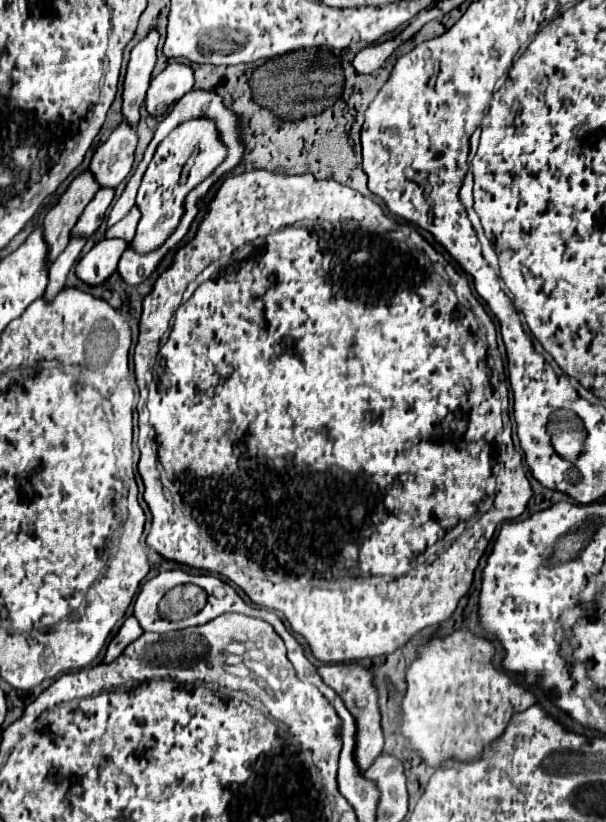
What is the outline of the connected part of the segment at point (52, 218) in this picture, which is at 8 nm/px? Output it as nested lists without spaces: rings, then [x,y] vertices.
[[[84,172],[72,180],[68,190],[62,194],[60,202],[46,214],[44,240],[50,248],[48,266],[58,258],[58,252],[62,252],[70,242],[70,230],[74,228],[80,214],[84,212],[84,208],[96,192],[98,186],[94,184],[94,178],[90,176],[90,172]]]

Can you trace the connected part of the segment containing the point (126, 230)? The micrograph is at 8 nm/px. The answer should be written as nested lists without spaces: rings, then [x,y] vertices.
[[[132,208],[132,212],[126,218],[122,218],[118,224],[114,224],[106,230],[106,238],[122,238],[126,242],[132,242],[138,220],[140,220],[140,210]]]

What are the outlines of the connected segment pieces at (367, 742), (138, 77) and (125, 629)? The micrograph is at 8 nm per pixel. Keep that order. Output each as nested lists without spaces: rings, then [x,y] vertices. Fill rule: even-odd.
[[[322,664],[318,668],[318,674],[322,676],[322,680],[334,688],[338,692],[338,696],[342,698],[344,706],[348,708],[348,712],[354,716],[356,720],[356,752],[354,752],[354,760],[360,772],[366,772],[366,768],[372,766],[372,762],[382,754],[384,748],[384,738],[382,738],[382,728],[380,728],[380,710],[378,710],[378,694],[376,688],[372,686],[372,674],[362,668],[360,664]]]
[[[152,30],[140,44],[132,48],[128,72],[124,78],[124,94],[122,94],[124,98],[122,116],[132,128],[136,128],[140,120],[140,106],[150,86],[150,76],[152,76],[154,62],[156,62],[156,48],[158,48],[156,30]]]
[[[132,616],[126,618],[124,624],[120,626],[118,634],[110,640],[110,644],[108,644],[108,648],[106,648],[104,664],[110,664],[114,658],[118,658],[118,656],[122,654],[122,650],[124,650],[130,642],[134,642],[136,638],[140,638],[140,636],[142,636],[142,628],[140,628],[138,620],[134,620]]]

